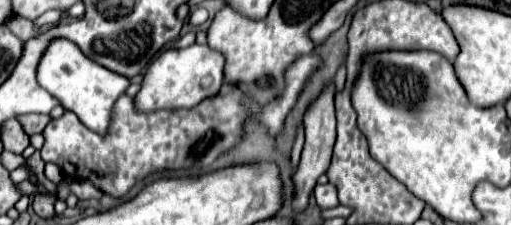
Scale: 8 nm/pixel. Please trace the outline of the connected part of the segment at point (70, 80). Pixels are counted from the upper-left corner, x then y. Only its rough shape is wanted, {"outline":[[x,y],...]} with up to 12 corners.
{"outline":[[67,39],[49,43],[37,81],[85,127],[109,133],[131,85]]}

